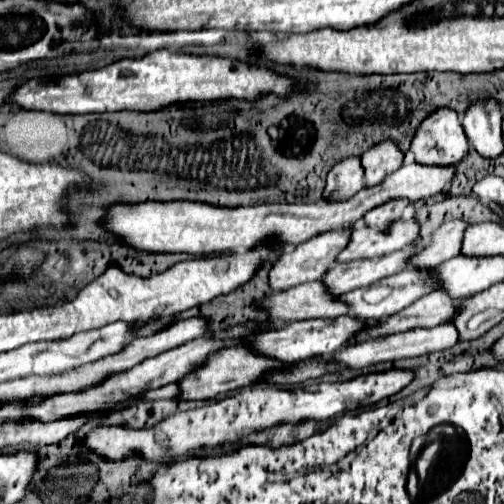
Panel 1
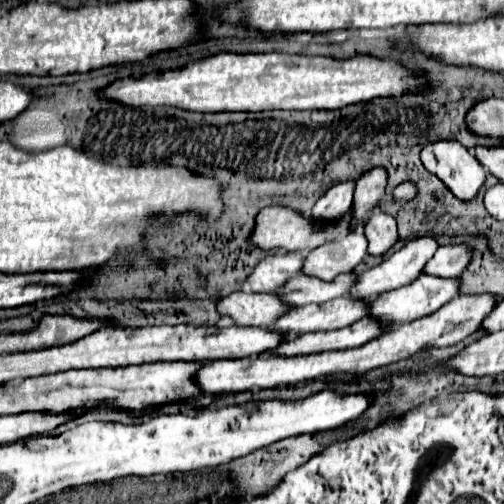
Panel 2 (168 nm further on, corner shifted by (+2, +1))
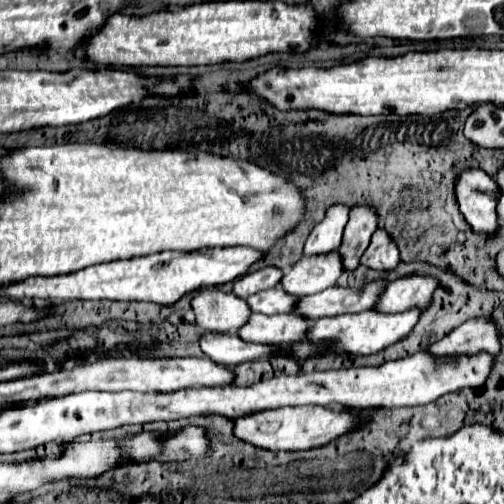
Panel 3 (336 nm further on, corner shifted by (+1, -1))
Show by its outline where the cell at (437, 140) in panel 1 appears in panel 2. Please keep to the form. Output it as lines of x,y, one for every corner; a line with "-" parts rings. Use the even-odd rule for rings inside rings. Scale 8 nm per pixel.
456,140
426,144
420,160
424,168
436,174
460,200
472,200
486,176
482,164

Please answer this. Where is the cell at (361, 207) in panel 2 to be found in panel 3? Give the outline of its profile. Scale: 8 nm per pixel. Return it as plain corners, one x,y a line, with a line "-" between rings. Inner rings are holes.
357,206
357,210
349,212
349,222
343,232
343,242
339,246
343,270
355,270
359,266
359,258
369,246
373,232
377,230
377,216
369,206

